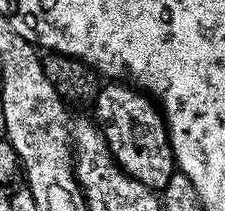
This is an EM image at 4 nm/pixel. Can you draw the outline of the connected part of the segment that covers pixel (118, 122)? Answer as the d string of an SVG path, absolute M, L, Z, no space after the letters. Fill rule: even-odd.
M114 82L101 89L96 99L98 120L102 137L110 148L115 162L145 188L161 190L176 170L174 151L170 149L168 120L159 105L149 100L145 91L126 82ZM147 96L147 97L146 97ZM102 123L102 124L101 124Z

